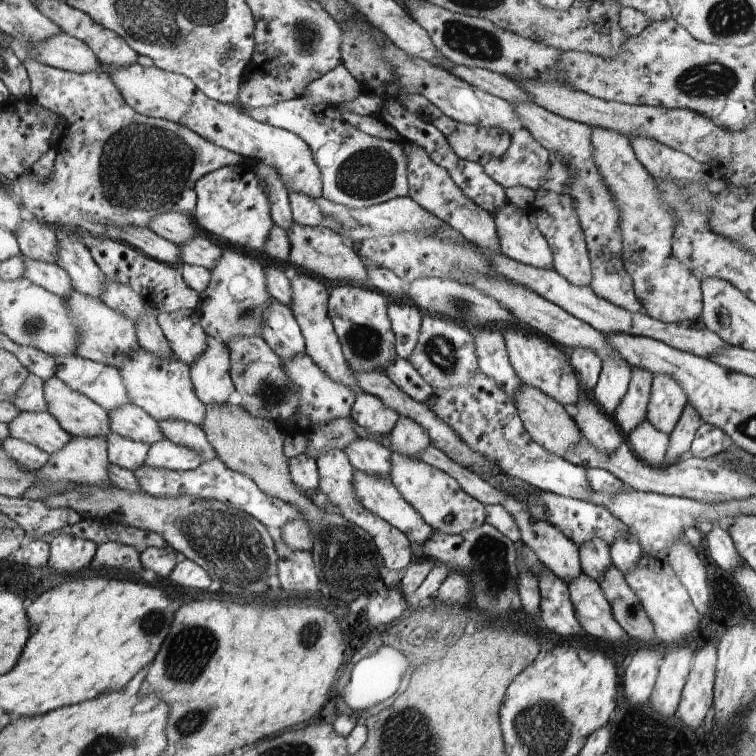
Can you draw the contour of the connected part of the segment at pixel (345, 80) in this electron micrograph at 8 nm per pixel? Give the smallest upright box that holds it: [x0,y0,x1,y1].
[301,64,365,104]

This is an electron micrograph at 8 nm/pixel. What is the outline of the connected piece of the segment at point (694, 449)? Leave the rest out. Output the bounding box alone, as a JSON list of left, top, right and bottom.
[689,423,733,459]

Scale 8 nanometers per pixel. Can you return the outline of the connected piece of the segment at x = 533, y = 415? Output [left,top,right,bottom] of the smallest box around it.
[516,382,585,458]

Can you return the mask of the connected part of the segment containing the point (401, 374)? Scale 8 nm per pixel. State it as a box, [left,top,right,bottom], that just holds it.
[385,357,434,403]

